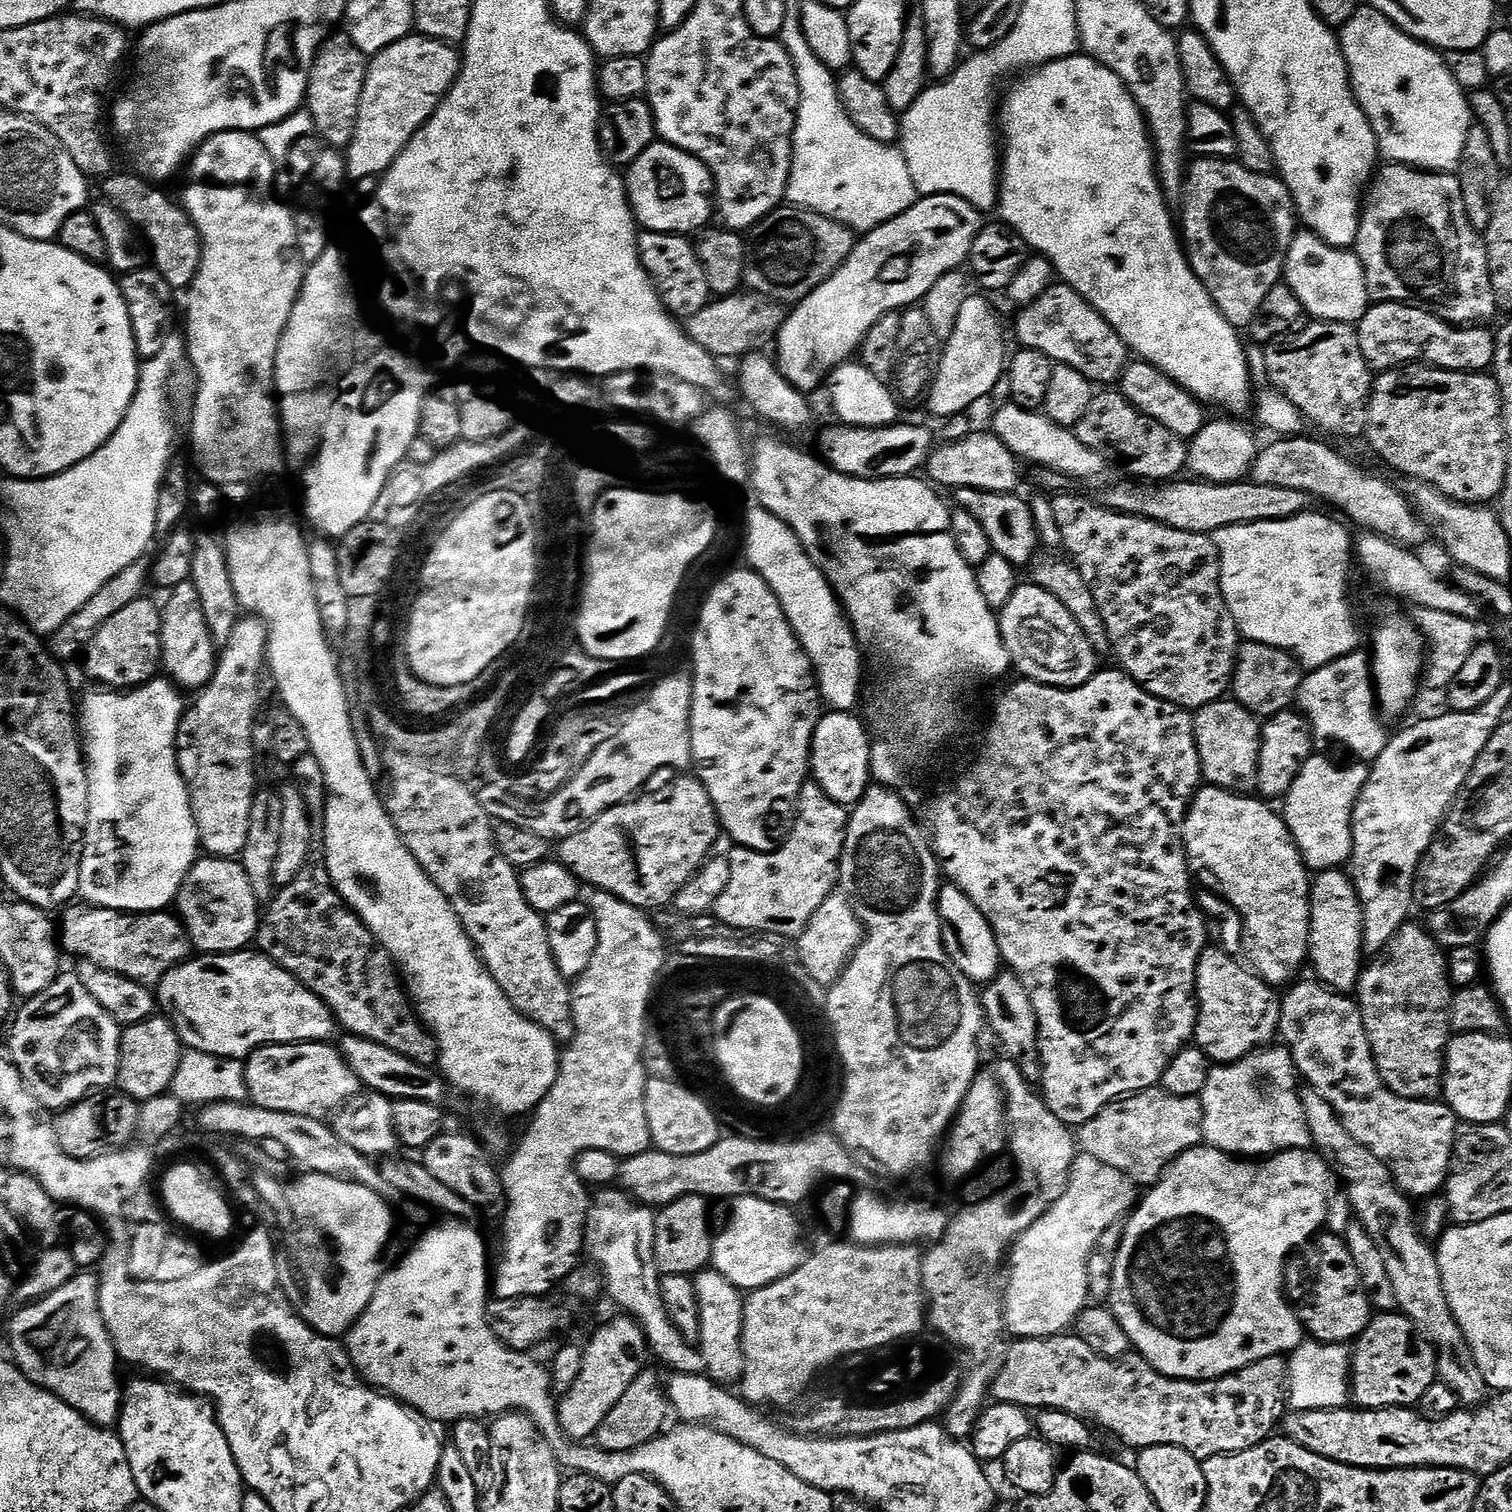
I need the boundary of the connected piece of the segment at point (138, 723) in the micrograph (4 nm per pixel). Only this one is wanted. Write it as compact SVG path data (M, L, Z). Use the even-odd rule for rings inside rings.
M164 678L159 681L164 693L155 696L151 687L145 686L135 690L96 690L78 704L78 728L82 733L82 751L84 763L88 769L88 825L84 828L84 853L80 859L80 890L79 895L85 896L89 905L97 908L109 908L115 912L162 912L175 901L180 892L186 874L196 863L201 851L198 830L192 813L192 797L190 784L180 773L176 765L176 731L180 728L180 719L184 716L184 700L177 694L178 689L171 680Z

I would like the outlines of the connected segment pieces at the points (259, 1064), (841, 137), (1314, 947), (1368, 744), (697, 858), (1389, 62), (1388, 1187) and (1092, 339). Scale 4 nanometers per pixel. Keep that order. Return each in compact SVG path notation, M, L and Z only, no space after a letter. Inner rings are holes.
M331 1043L267 1044L243 1061L248 1100L262 1110L309 1116L315 1120L333 1115L345 1102L361 1095L360 1079Z
M788 15L778 39L786 54L790 54L790 62L794 62L800 95L796 111L796 129L792 135L792 165L788 179L787 203L804 208L807 212L817 212L826 218L837 220L839 224L862 234L904 213L918 199L916 183L913 182L906 155L895 145L870 138L853 122L840 97L837 73L830 71L818 59L818 54L810 50L810 42L806 42L806 34L802 34L799 15Z
M1344 870L1321 872L1312 880L1312 921L1308 939L1308 960L1315 979L1336 992L1352 994L1360 982L1364 951L1364 919L1360 899Z
M1367 651L1350 652L1326 666L1311 669L1300 683L1296 704L1308 719L1317 741L1333 740L1336 744L1345 744L1360 762L1376 760L1382 750L1386 750L1390 731L1378 711L1378 697Z
M695 775L677 776L680 777L673 784L657 792L645 791L639 798L614 806L598 818L587 821L580 827L578 834L570 834L559 841L559 863L566 865L581 885L588 887L589 884L589 889L614 894L636 908L653 910L664 908L667 904L669 907L675 901L678 890L682 890L682 886L694 878L704 861L713 855L712 847L716 839L722 836L720 818L716 815L716 807L706 786Z
M1371 6L1357 7L1354 18L1339 29L1338 39L1348 64L1352 97L1360 103L1374 130L1379 155L1393 164L1407 164L1426 172L1455 173L1460 167L1462 146L1466 146L1466 134L1473 126L1474 117L1469 97L1466 92L1464 96L1455 74L1443 60L1445 57L1432 45L1407 36L1386 14Z
M1305 1087L1300 1093L1300 1101L1302 1110L1306 1110L1306 1126L1310 1126L1312 1148L1324 1157L1339 1179L1341 1176L1348 1183L1346 1193L1355 1219L1382 1252L1399 1311L1409 1316L1435 1344L1439 1379L1452 1388L1463 1403L1464 1400L1468 1403L1465 1405L1483 1405L1490 1396L1488 1383L1476 1365L1466 1334L1462 1334L1450 1310L1450 1302L1446 1300L1446 1290L1442 1286L1442 1270L1438 1270L1438 1258L1418 1223L1417 1209L1416 1212L1412 1209L1413 1201L1396 1185L1396 1179L1387 1166L1346 1134L1346 1126L1342 1126L1338 1114L1334 1114L1330 1102L1326 1102L1322 1094Z
M1053 283L1037 300L1023 305L1017 312L1020 313L1016 316L1016 340L1020 348L1038 350L1056 364L1065 364L1086 374L1093 385L1115 385L1130 363L1130 350L1114 326L1068 284Z

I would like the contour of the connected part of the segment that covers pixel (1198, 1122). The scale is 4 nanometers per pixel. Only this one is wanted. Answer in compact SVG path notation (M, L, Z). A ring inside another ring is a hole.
M1157 1086L1115 1100L1090 1122L1079 1125L1078 1148L1083 1155L1098 1158L1114 1170L1122 1170L1133 1185L1151 1186L1165 1168L1186 1150L1201 1147L1202 1106L1195 1096L1172 1096Z

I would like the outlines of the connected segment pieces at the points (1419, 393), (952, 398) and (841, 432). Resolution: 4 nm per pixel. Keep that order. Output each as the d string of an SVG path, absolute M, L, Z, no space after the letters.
M1405 364L1403 368L1392 368L1375 377L1372 386L1372 398L1368 401L1368 431L1366 441L1393 468L1401 472L1404 478L1420 480L1437 488L1445 496L1459 503L1491 505L1499 497L1506 482L1506 434L1502 422L1502 402L1496 380L1484 372L1451 372L1445 368L1429 368L1427 364Z
M976 293L968 296L967 300L962 304L961 313L958 314L954 333L951 334L949 340L945 341L938 374L926 397L926 405L928 404L929 410L934 415L940 416L939 419L945 420L951 416L959 416L967 413L970 410L968 409L970 406L984 397L987 399L991 395L998 380L1005 373L1008 353L1006 354L1004 330L997 310L988 300L990 298L987 295L984 296Z
M897 422L884 425L881 428L857 428L854 425L834 423L833 428L828 428L820 436L820 448L823 459L835 470L847 476L853 476L859 480L885 480L886 478L898 478L899 476L911 476L919 473L927 465L928 456L934 447L934 432L923 428L920 424L903 424Z

